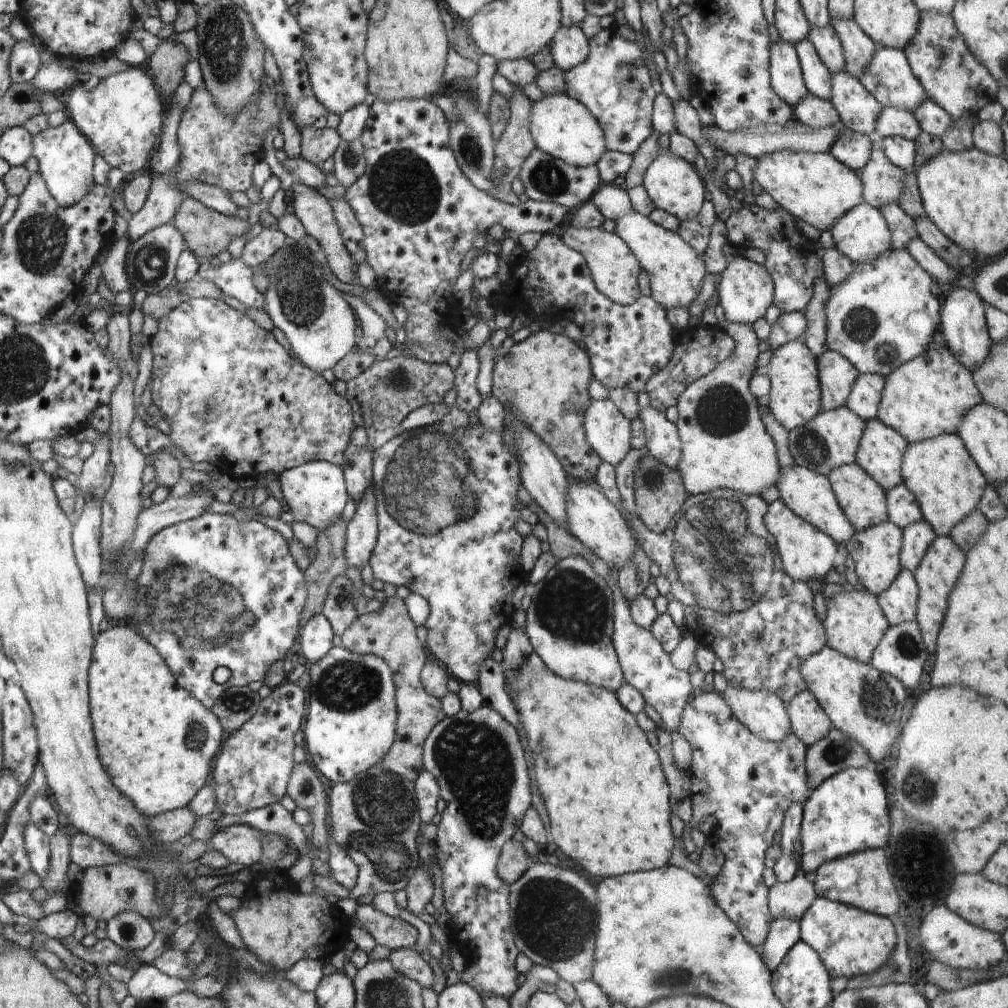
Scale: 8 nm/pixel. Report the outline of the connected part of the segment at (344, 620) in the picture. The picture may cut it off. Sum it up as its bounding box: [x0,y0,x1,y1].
[322,574,358,636]

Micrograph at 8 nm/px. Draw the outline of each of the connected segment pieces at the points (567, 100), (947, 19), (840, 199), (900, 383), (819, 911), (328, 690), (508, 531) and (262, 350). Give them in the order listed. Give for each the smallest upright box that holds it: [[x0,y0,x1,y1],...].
[[529,94,607,166],[904,11,998,121],[754,151,864,232],[877,332,983,444],[799,897,897,978],[301,647,398,782],[369,423,529,686],[150,297,356,482]]

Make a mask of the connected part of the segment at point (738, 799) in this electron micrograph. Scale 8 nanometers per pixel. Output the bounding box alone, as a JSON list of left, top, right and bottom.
[679,690,807,948]

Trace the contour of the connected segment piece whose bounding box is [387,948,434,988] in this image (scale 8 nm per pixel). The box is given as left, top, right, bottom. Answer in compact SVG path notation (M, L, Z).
M396 949L387 958L400 974L415 980L422 988L431 988L433 970L431 964L422 959L420 954L410 949Z

